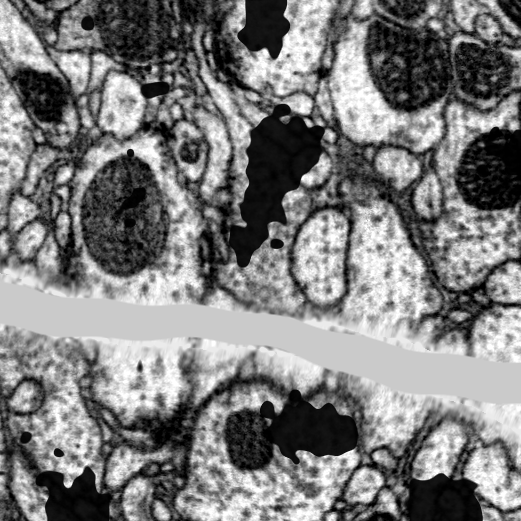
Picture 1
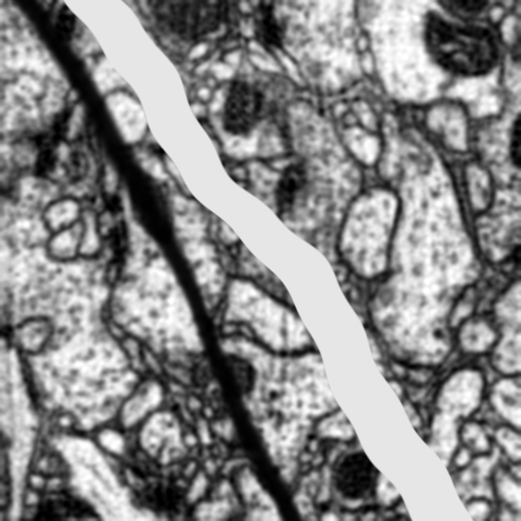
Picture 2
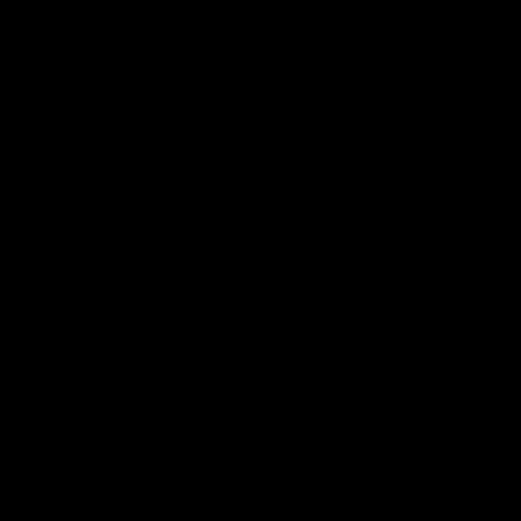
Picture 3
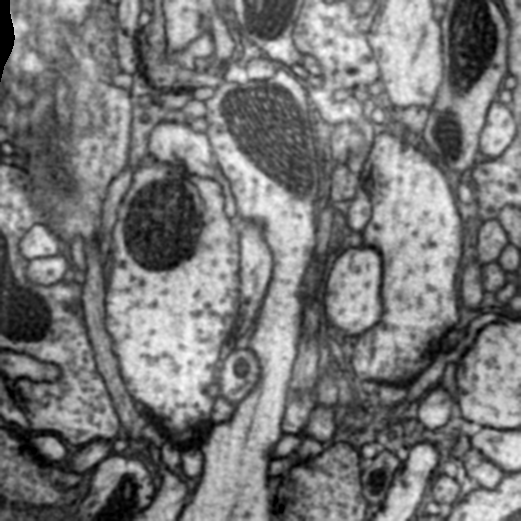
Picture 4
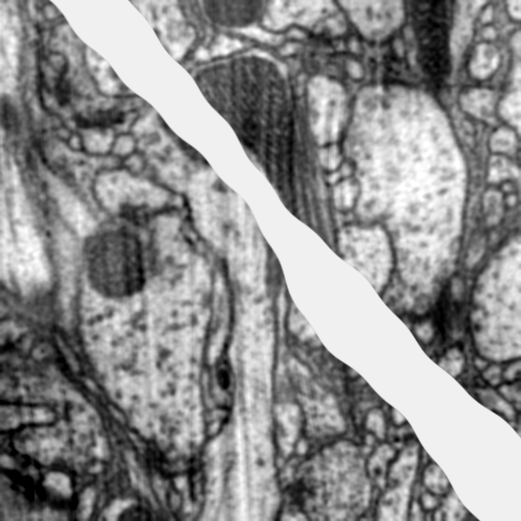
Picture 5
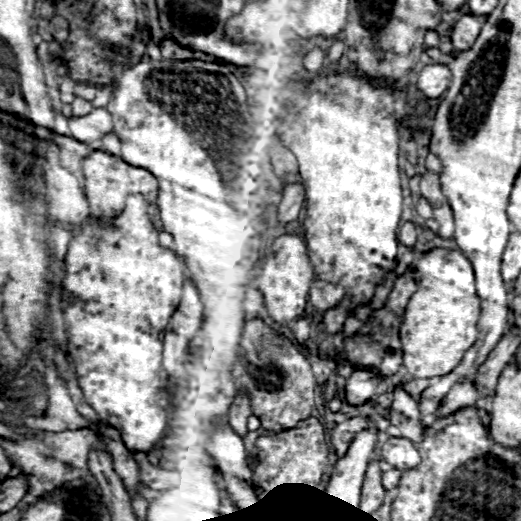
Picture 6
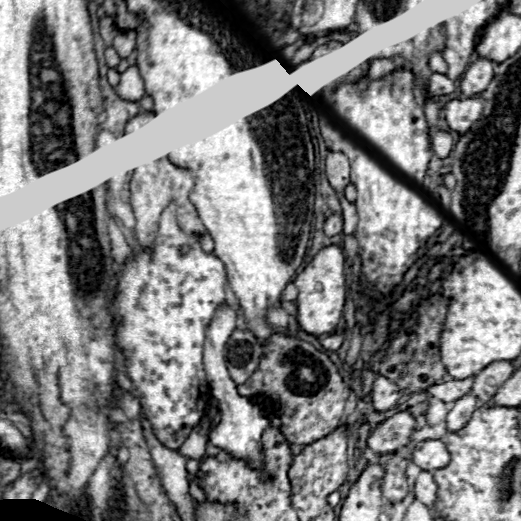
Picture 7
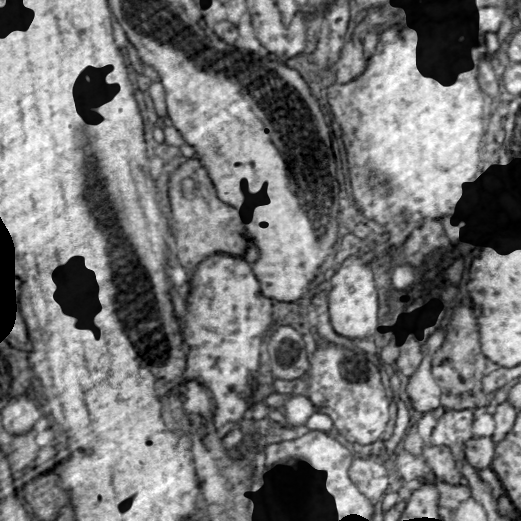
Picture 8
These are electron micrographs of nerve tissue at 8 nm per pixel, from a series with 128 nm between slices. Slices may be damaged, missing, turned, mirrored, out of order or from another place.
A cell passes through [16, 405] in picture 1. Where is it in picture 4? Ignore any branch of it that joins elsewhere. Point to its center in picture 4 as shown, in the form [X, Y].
[13, 365]

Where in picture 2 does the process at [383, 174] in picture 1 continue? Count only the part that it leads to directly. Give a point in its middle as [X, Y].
[449, 121]

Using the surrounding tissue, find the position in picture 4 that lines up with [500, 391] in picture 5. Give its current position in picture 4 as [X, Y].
[462, 455]

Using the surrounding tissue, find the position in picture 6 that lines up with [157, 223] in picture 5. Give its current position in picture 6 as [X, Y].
[132, 197]

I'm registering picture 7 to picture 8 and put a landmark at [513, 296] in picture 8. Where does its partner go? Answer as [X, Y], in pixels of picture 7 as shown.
[477, 307]

